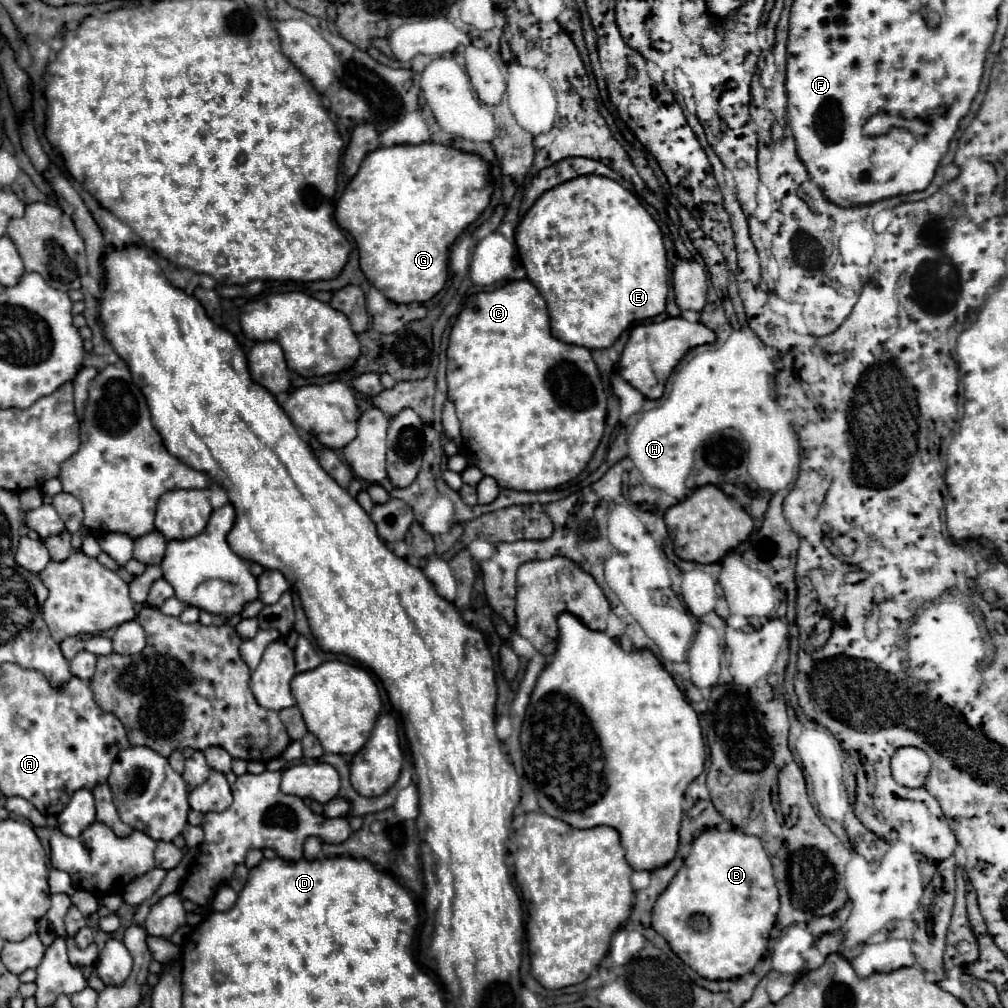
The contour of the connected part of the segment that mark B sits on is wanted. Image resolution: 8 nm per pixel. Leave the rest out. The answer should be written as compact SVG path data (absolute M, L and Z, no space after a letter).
M710 828L710 830L704 830L694 842L692 842L692 850L688 854L688 858L684 860L684 866L678 870L678 874L672 878L672 882L668 884L668 888L658 896L654 908L652 908L652 928L666 938L666 942L670 944L672 952L684 962L688 964L694 972L698 972L702 978L708 978L708 980L730 980L730 978L738 978L738 976L744 976L748 972L754 970L756 962L762 958L762 954L766 952L766 946L768 946L768 938L770 938L770 930L774 928L774 920L776 920L776 912L778 912L778 888L776 888L776 882L774 882L774 876L772 876L772 864L770 864L770 858L766 854L766 850L762 848L762 842L760 838L756 836L748 836L744 834L742 830L718 830L718 828Z

